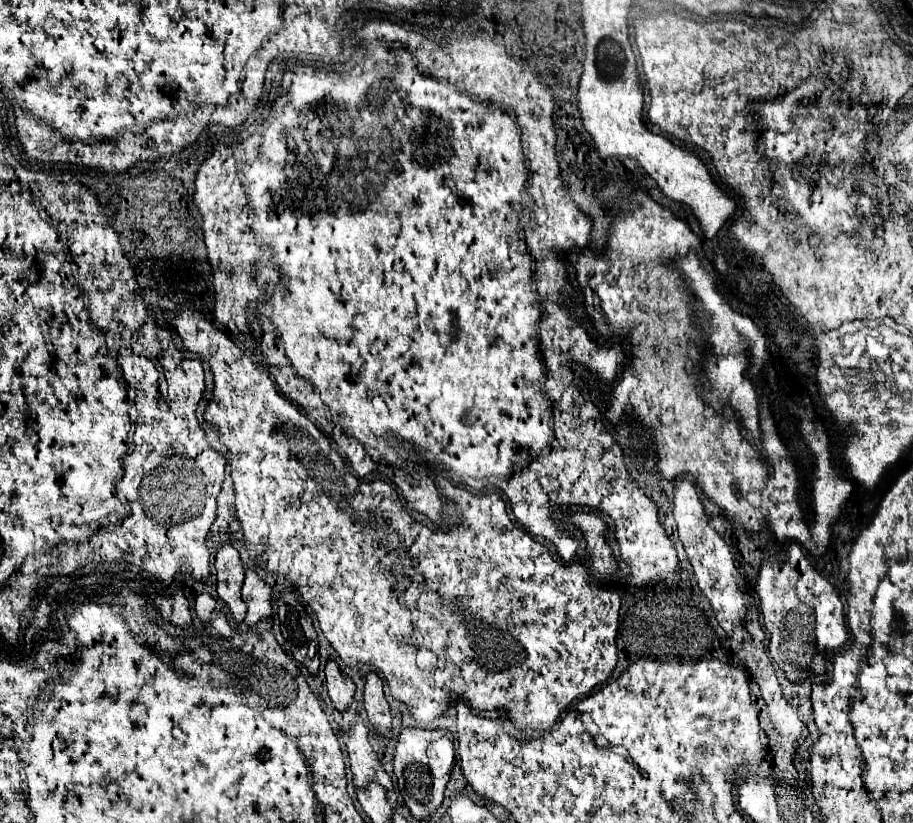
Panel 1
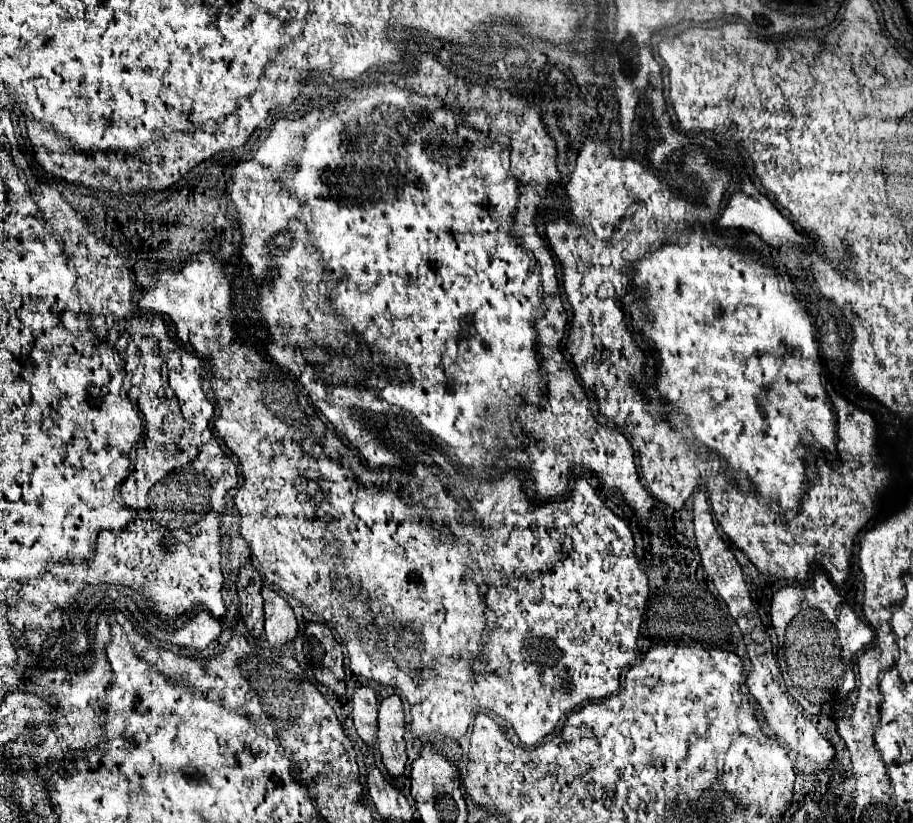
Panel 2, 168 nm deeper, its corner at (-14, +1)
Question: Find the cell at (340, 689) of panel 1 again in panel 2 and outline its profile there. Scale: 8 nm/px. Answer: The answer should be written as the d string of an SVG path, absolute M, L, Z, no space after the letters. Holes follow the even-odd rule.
M358 685L352 693L352 719L358 735L368 743L376 743L376 717L378 717L378 701L376 693L368 685Z

